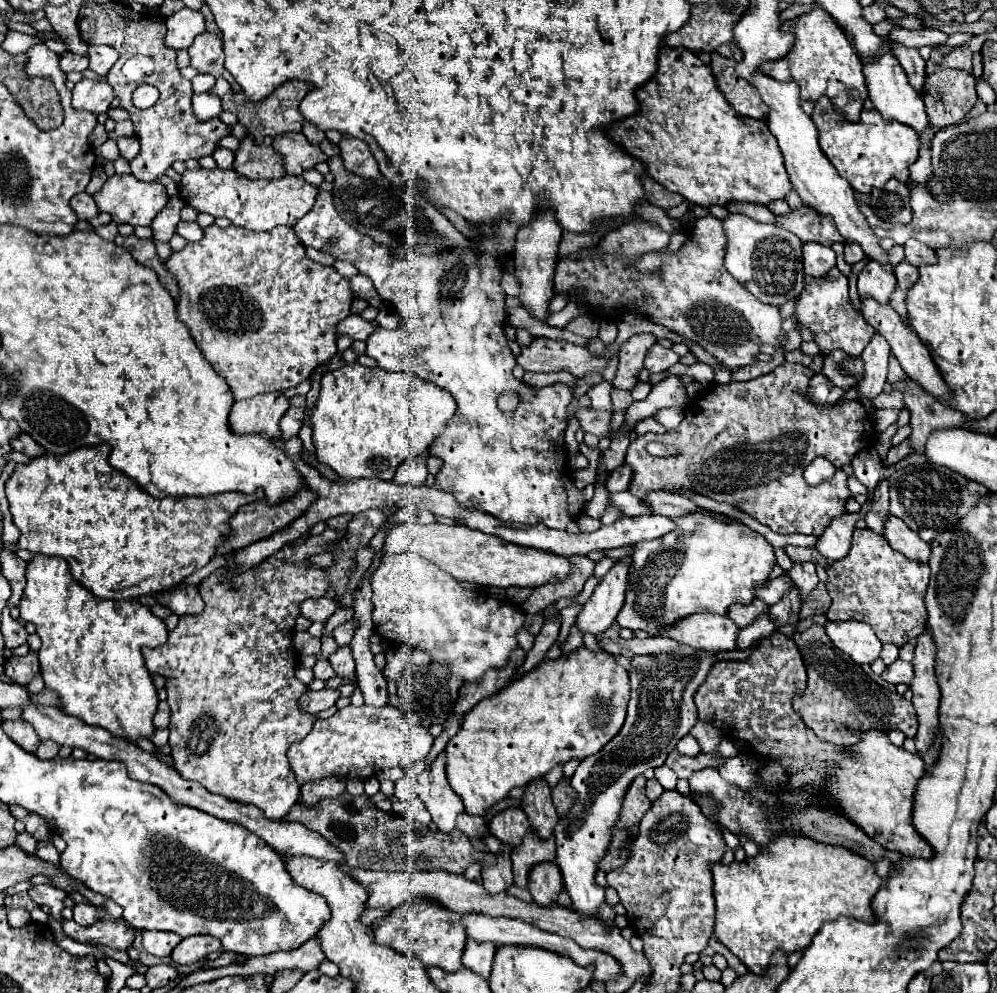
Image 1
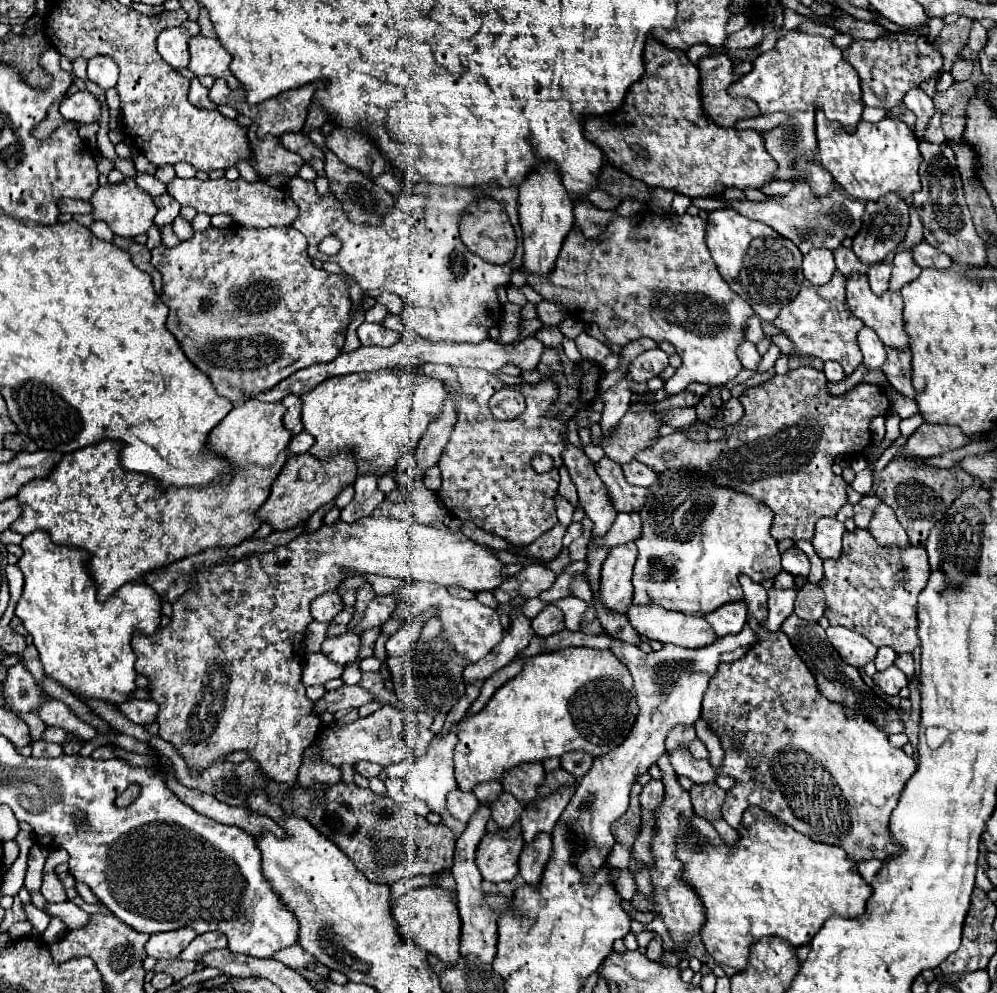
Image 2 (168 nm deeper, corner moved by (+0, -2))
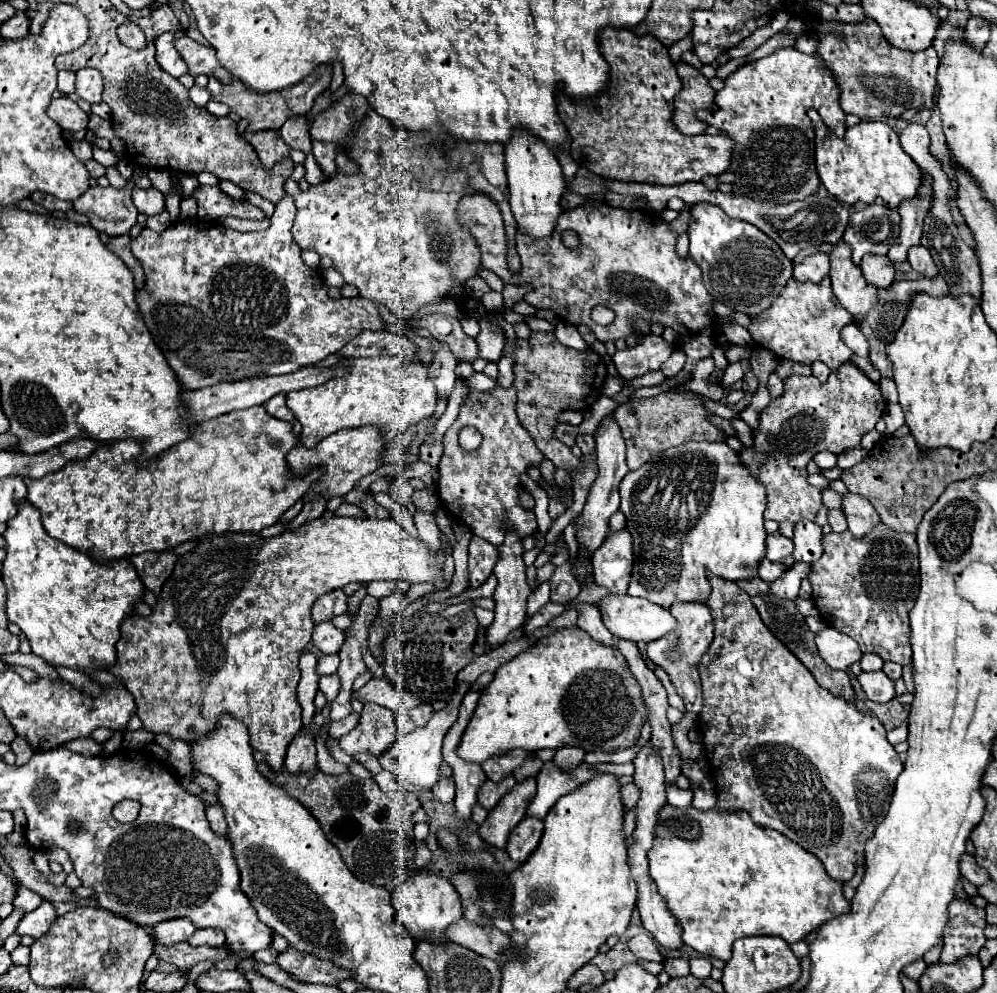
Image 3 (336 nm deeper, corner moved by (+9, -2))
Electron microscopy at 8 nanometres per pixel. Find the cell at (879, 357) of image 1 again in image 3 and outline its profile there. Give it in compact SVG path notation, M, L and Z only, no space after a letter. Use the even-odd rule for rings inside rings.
M849 324L841 330L841 338L843 342L857 354L857 356L869 356L869 344L863 336L863 332L859 332L857 324Z

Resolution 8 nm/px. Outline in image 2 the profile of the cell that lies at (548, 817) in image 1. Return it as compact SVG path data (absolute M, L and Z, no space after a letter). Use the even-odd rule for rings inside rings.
M528 762L520 764L516 768L510 768L502 778L500 784L506 792L514 794L524 806L534 806L534 800L538 798L536 784L544 778L544 768L540 762Z

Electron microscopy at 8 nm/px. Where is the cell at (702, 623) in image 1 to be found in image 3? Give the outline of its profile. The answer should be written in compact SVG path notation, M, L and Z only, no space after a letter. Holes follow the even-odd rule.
M607 594L601 600L601 616L603 616L603 624L607 626L607 630L617 636L617 638L625 638L625 640L633 640L633 642L653 642L659 640L661 636L673 632L673 628L677 626L677 620L673 620L671 612L645 600L645 598L633 598L629 594L625 596L617 596L617 594Z

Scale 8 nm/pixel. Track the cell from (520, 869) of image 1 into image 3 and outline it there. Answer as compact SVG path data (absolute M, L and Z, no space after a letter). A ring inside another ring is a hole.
M547 762L541 770L541 776L537 776L537 794L527 806L527 818L537 818L543 820L545 814L553 808L553 804L559 800L559 796L573 792L587 780L591 780L597 772L613 773L617 776L633 776L635 766L633 762L614 764L614 763L596 763L583 764L575 770L563 772L559 770L553 762Z

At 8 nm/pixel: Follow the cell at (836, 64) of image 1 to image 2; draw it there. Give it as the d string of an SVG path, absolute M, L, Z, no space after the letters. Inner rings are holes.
M790 30L784 38L780 38L770 52L760 54L754 60L752 70L746 76L742 76L742 78L738 78L736 82L730 84L728 94L732 98L754 100L758 110L760 110L760 116L766 116L770 112L786 112L788 114L786 124L780 124L780 126L776 126L768 132L760 132L760 134L762 134L762 140L764 140L764 146L766 146L768 154L778 164L778 168L774 172L774 178L776 180L790 180L790 182L798 182L806 176L806 172L802 172L798 168L798 162L802 162L802 160L812 162L814 160L814 110L822 108L826 112L828 120L840 122L846 132L854 132L858 122L860 122L862 108L864 108L858 74L850 68L850 64L846 64L842 60L842 50L832 46L832 42L828 38L804 36L804 32L796 32L796 30Z

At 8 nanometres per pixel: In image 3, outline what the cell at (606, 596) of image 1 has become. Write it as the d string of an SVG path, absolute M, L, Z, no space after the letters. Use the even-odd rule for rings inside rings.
M627 530L613 532L593 552L593 580L605 586L611 594L627 594L627 584L633 568L633 540Z

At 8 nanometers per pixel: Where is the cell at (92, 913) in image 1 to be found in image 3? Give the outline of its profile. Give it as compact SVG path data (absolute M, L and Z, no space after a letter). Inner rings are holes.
M43 900L39 908L35 908L33 912L25 914L17 926L17 934L23 936L33 936L33 938L39 938L43 936L51 926L53 926L53 920L57 920L57 910L51 902Z

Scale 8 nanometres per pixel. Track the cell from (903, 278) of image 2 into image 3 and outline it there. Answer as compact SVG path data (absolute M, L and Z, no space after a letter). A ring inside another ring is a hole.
M929 176L923 180L917 196L913 200L905 200L901 202L901 206L897 208L901 214L901 236L895 240L893 248L889 248L887 256L893 264L897 262L907 262L907 250L911 246L917 246L921 240L921 224L925 218L925 212L931 206L931 184L929 184Z

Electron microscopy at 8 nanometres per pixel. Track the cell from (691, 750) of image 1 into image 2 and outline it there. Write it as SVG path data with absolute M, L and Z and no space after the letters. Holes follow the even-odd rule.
M674 726L668 732L668 738L666 738L666 750L674 752L674 748L678 748L678 744L686 744L688 746L694 738L696 738L694 726Z

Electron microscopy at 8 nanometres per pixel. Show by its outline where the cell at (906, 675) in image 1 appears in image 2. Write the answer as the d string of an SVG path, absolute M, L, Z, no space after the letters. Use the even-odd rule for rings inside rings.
M890 666L890 668L882 670L882 672L876 672L872 676L872 680L888 696L896 696L904 686L908 686L908 678L896 666Z

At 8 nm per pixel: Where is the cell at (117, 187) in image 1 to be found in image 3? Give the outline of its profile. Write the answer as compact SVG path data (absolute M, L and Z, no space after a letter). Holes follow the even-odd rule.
M91 186L81 198L73 202L79 214L89 218L89 224L97 232L109 236L123 236L137 222L137 208L131 200L131 188L113 188L113 186Z

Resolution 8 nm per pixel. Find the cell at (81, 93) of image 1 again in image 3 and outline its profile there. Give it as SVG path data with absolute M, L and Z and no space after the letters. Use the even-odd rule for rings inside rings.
M61 96L61 98L55 98L49 108L47 108L47 114L49 118L53 118L63 130L69 130L69 132L77 132L77 130L85 130L87 124L89 124L89 114L85 114L75 100L67 98L67 96Z

